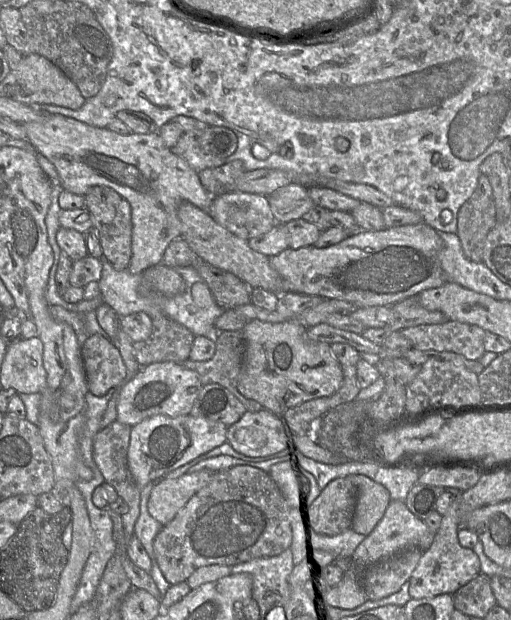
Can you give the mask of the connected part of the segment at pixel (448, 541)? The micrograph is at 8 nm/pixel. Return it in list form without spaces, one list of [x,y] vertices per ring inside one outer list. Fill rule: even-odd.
[[[456,495],[450,511],[443,515],[442,524],[434,536],[430,546],[426,548],[421,559],[409,578],[411,598],[433,597],[453,594],[482,572],[482,563],[478,554],[471,548],[461,545],[458,538],[460,528],[460,495]]]

